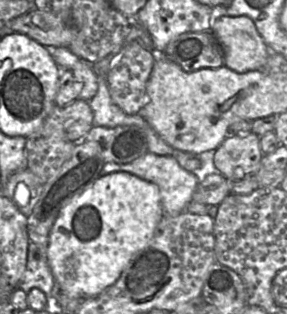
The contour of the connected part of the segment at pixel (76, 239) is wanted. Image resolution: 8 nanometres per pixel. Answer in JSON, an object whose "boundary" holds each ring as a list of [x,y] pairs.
{"boundary":[[[128,172],[99,176],[60,210],[50,231],[46,250],[55,282],[71,298],[97,296],[113,285],[130,260],[149,244],[163,216],[160,190],[156,184]]]}

